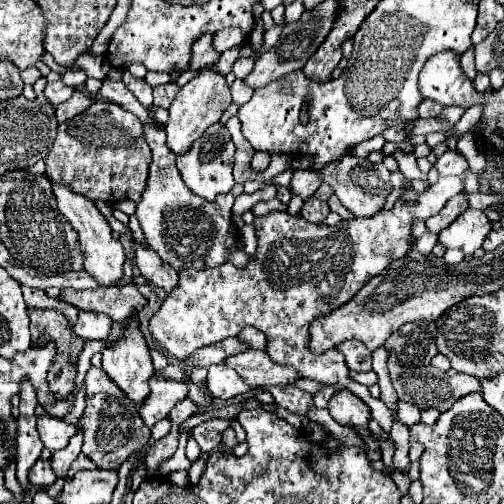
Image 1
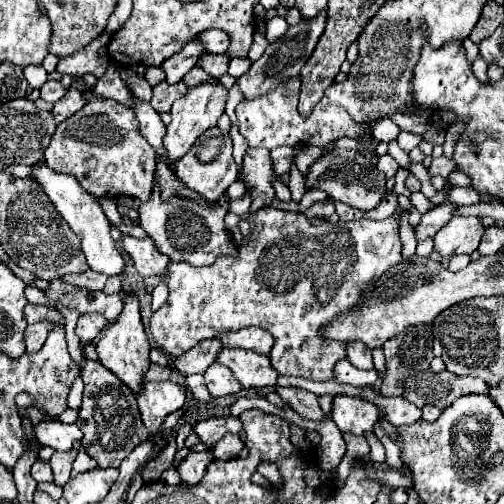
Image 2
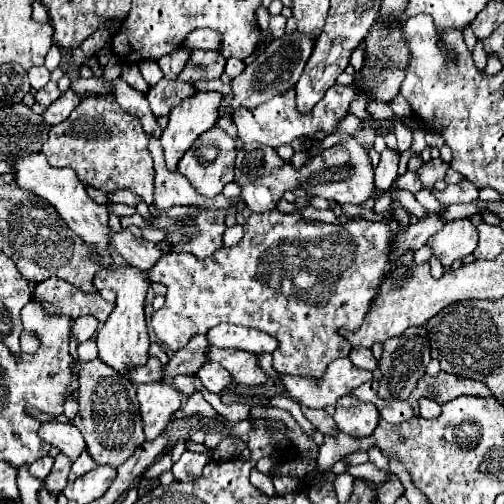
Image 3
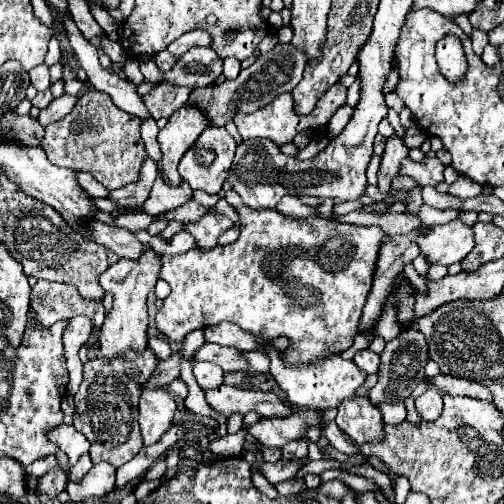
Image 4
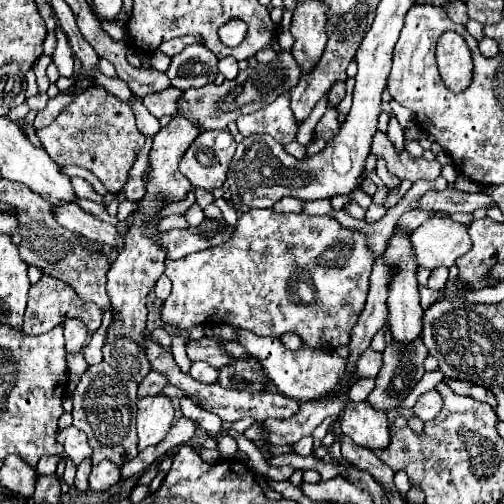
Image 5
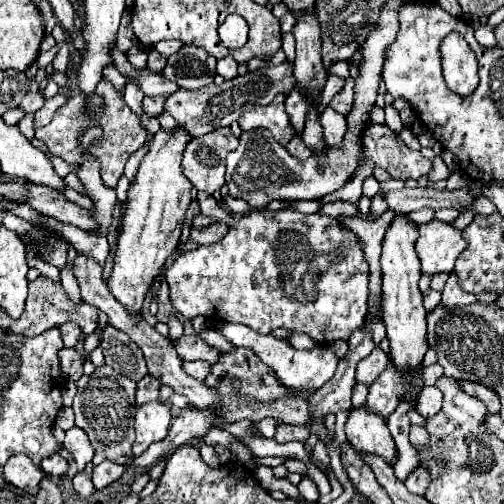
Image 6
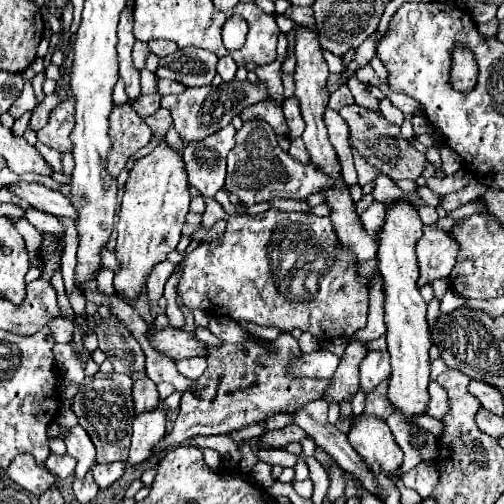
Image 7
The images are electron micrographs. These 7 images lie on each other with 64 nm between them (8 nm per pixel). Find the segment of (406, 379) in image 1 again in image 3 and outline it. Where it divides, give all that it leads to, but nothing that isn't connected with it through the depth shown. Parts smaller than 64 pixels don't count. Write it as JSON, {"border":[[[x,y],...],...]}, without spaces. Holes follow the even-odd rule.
{"border":[[[438,372],[436,376],[428,376],[424,374],[420,378],[420,384],[416,384],[416,388],[412,390],[408,402],[412,404],[414,410],[418,410],[418,402],[422,398],[431,398],[436,400],[440,406],[462,396],[462,394],[470,394],[470,396],[490,396],[490,388],[484,386],[478,380],[472,378],[460,378],[460,376],[452,376],[448,372]]]}

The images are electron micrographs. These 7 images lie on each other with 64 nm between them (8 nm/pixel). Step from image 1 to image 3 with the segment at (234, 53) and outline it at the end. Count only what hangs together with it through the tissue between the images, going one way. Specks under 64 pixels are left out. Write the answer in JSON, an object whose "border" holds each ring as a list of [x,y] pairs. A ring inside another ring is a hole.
{"border":[[[194,50],[190,62],[186,64],[186,68],[180,72],[178,80],[180,82],[188,82],[192,84],[198,78],[220,78],[224,72],[224,64],[226,58],[220,52],[212,52],[212,50]]]}

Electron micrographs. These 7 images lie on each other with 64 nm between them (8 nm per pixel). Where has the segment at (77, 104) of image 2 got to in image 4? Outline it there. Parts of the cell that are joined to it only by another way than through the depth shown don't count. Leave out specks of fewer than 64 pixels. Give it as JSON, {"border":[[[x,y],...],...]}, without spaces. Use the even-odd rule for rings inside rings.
{"border":[[[62,94],[60,98],[54,98],[44,110],[40,110],[38,122],[42,126],[48,126],[48,124],[64,118],[68,112],[72,112],[76,100],[78,100],[78,96],[70,96],[70,94]]]}

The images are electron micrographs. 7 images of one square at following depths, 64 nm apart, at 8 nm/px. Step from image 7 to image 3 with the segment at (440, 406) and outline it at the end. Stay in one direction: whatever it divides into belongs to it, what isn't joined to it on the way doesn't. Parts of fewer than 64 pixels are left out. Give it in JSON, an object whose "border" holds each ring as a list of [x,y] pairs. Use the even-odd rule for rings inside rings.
{"border":[[[422,400],[420,402],[420,416],[422,418],[438,418],[440,416],[440,406],[434,400]]]}

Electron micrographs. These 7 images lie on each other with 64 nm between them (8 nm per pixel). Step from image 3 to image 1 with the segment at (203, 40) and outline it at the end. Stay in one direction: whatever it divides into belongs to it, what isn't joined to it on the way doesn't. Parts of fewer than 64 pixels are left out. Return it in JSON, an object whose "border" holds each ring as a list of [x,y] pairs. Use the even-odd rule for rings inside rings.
{"border":[[[226,28],[226,30],[220,30],[216,32],[214,36],[214,48],[224,52],[224,50],[230,50],[232,46],[236,44],[242,44],[246,40],[246,34],[240,30],[240,28]]]}

